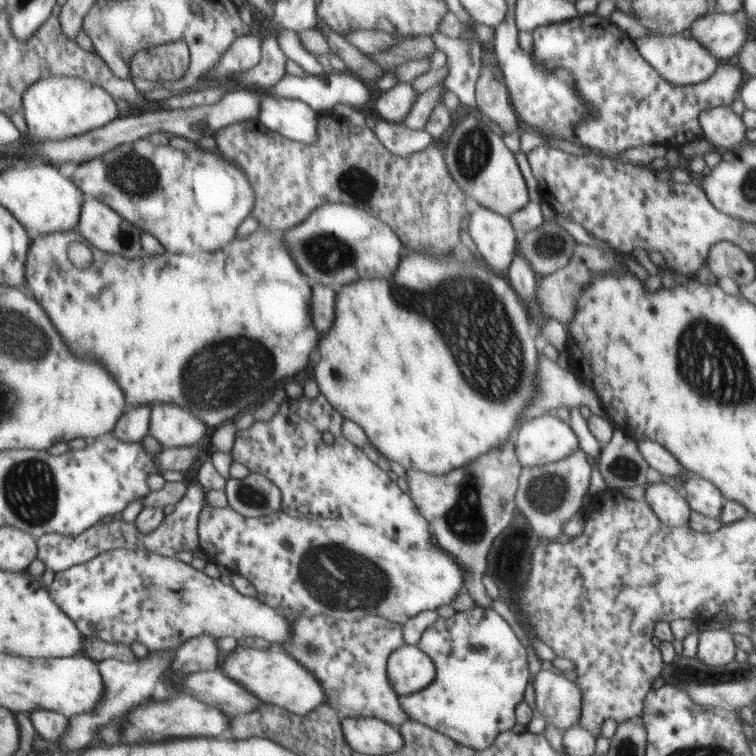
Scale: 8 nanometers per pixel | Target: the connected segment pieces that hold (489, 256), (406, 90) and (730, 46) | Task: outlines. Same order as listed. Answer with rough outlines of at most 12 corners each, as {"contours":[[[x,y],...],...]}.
{"contours":[[[480,206],[468,233],[496,274],[510,268],[517,233],[509,218]],[[411,83],[380,94],[376,112],[403,123],[417,100]],[[710,13],[690,26],[719,63],[748,38],[743,13]]]}

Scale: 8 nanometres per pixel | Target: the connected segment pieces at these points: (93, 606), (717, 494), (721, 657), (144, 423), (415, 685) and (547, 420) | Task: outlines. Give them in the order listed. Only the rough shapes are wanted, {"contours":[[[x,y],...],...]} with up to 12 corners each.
{"contours":[[[122,548],[47,590],[85,640],[177,652],[292,619],[176,557]],[[688,472],[692,511],[720,520],[726,499],[714,484]],[[700,632],[697,660],[712,667],[735,660],[734,634]],[[152,405],[126,408],[114,438],[139,442],[150,434]],[[408,644],[390,654],[386,674],[398,696],[427,688],[432,658]],[[555,409],[524,420],[514,435],[524,468],[556,463],[580,449]]]}

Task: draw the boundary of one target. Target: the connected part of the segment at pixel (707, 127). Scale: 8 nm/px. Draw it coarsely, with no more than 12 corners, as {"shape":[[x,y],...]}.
{"shape":[[730,107],[700,114],[702,137],[719,150],[746,142],[748,130]]}

